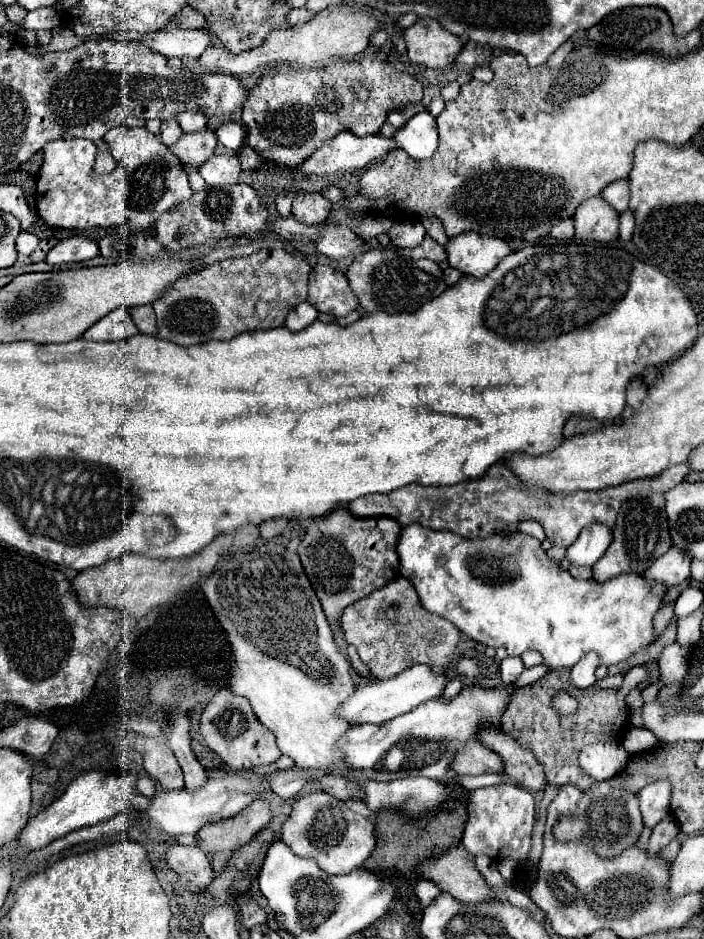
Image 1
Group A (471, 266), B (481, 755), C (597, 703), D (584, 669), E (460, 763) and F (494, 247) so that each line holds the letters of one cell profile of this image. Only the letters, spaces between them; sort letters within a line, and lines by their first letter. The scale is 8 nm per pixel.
A F
B E
C
D

